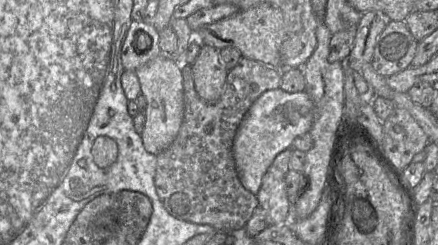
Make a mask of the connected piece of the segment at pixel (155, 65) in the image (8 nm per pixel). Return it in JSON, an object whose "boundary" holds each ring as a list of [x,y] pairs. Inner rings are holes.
{"boundary":[[[159,55],[137,68],[141,94],[146,98],[145,127],[141,139],[149,153],[158,156],[165,151],[177,137],[184,118],[183,76],[172,57]]]}

